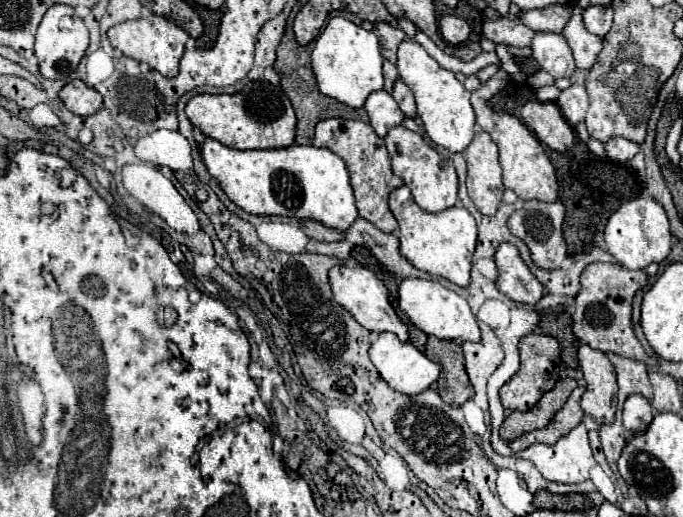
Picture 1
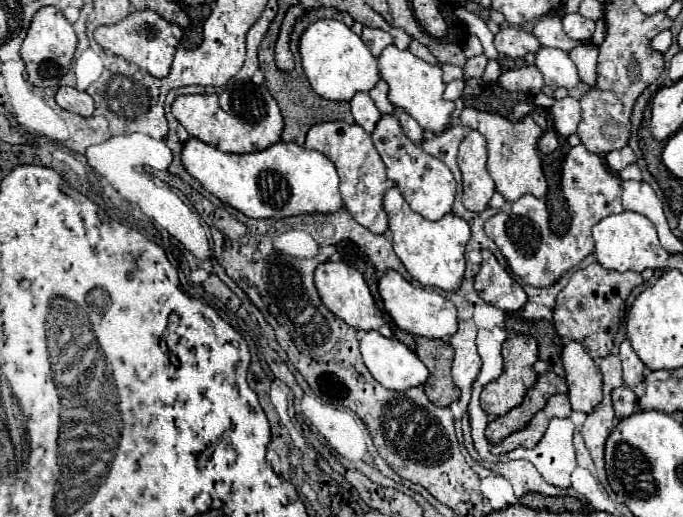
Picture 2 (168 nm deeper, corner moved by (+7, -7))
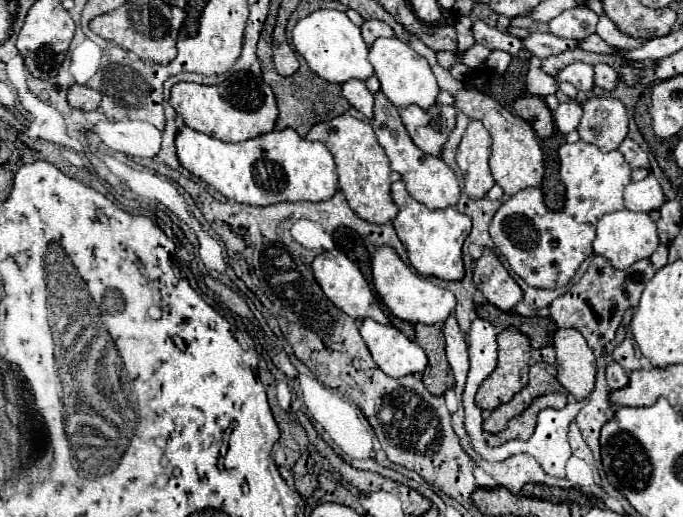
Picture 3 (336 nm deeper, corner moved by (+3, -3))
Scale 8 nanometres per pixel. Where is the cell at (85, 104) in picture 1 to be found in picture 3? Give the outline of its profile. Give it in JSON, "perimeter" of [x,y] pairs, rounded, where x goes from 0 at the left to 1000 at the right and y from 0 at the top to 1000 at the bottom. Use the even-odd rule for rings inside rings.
{"perimeter":[[[107,162],[98,174],[98,197],[101,197],[101,205],[116,209],[116,213],[142,213],[145,197],[148,197],[148,182],[130,166]]]}

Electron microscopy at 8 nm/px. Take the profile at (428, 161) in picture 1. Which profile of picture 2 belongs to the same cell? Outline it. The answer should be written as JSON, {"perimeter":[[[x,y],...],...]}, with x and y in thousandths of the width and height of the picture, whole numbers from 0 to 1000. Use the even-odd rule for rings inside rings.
{"perimeter":[[[561,224],[543,263],[546,263],[552,294],[558,298],[561,313],[567,321],[567,344],[572,344],[581,356],[590,383],[611,414],[616,414],[625,426],[643,426],[646,418],[660,410],[660,398],[666,387],[663,337],[657,333],[657,325],[646,309],[622,298],[616,290],[616,282],[602,275],[590,259],[584,232],[578,232],[578,224]]]}

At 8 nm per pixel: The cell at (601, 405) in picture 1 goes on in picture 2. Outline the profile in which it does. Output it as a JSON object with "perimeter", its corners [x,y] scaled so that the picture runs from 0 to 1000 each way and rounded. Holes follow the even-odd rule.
{"perimeter":[[[833,662],[824,673],[821,700],[833,747],[833,774],[842,797],[865,801],[883,774],[883,727],[848,662]]]}

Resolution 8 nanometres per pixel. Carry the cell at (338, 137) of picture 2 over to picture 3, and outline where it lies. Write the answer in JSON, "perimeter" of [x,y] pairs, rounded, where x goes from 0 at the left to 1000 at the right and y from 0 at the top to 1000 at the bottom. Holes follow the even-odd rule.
{"perimeter":[[[499,221],[482,236],[461,240],[447,271],[467,271],[479,282],[479,290],[488,298],[490,317],[493,317],[493,337],[496,337],[496,364],[505,375],[514,406],[546,433],[564,433],[572,429],[584,402],[572,383],[572,356],[584,348],[587,340],[570,325],[570,306],[564,290],[555,282],[552,263],[543,248],[540,236],[523,232],[511,221]]]}

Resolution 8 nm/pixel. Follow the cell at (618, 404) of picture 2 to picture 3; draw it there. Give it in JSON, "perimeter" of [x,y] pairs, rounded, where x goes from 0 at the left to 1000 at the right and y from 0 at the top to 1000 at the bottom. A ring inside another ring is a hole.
{"perimeter":[[[892,700],[889,712],[886,712],[886,727],[889,727],[889,743],[892,750],[912,750],[918,747],[921,731],[918,731],[918,720],[912,716],[912,708],[906,700]]]}

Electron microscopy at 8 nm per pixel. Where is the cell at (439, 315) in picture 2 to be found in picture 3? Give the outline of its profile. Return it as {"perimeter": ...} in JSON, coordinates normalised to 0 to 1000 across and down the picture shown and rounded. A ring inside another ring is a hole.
{"perimeter":[[[552,476],[543,495],[543,526],[546,526],[546,553],[552,569],[561,576],[561,584],[570,592],[570,600],[602,627],[619,623],[619,627],[646,627],[666,596],[666,573],[628,545],[608,522],[602,522],[584,491],[572,476]]]}

